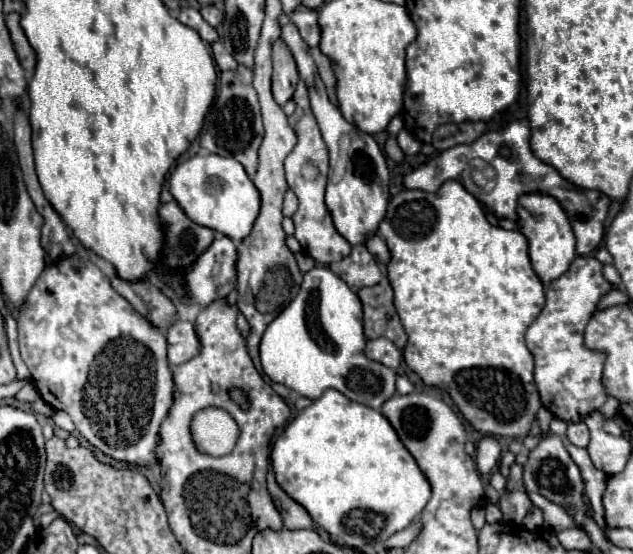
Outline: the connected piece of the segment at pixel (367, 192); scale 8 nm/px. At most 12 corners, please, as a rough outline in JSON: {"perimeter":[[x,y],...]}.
{"perimeter":[[294,23],[282,41],[310,87],[330,151],[328,213],[350,245],[376,235],[386,159],[330,103]]}

